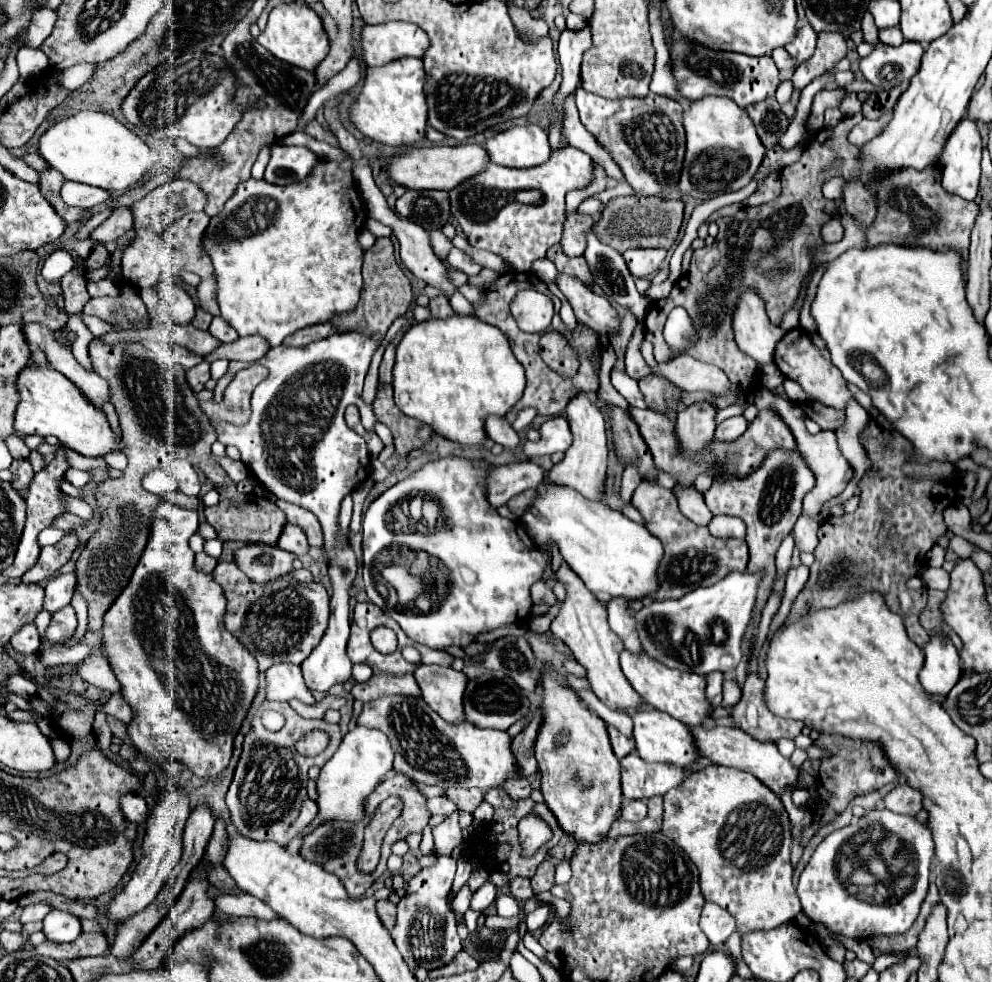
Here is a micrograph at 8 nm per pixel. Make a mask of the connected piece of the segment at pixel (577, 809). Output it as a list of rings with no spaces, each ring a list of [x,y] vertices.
[[[543,670],[543,704],[541,704],[543,724],[535,744],[535,756],[541,770],[541,792],[543,792],[545,804],[555,814],[565,834],[569,834],[577,844],[585,844],[585,842],[599,844],[609,834],[611,824],[619,818],[621,804],[623,804],[619,760],[615,758],[611,750],[607,724],[595,714],[591,714],[583,706],[583,702],[577,698],[577,694],[569,686],[563,686],[561,680],[563,680],[561,674]]]

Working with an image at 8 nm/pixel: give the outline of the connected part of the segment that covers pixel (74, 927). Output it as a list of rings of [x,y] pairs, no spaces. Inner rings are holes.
[[[51,910],[43,920],[43,932],[51,942],[73,942],[81,934],[81,922],[69,912]]]

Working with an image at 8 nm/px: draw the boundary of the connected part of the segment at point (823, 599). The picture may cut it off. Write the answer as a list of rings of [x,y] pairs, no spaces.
[[[875,409],[868,412],[869,422],[867,426],[859,432],[859,438],[873,462],[871,470],[861,478],[859,484],[859,508],[853,514],[843,514],[843,516],[829,516],[823,520],[821,528],[819,528],[819,544],[813,552],[815,562],[809,566],[809,580],[803,586],[803,590],[799,592],[799,596],[795,598],[791,612],[785,620],[783,626],[797,622],[803,614],[811,612],[811,610],[821,610],[821,608],[833,608],[841,602],[847,600],[855,600],[861,594],[867,592],[879,592],[885,596],[889,608],[899,614],[905,622],[907,634],[909,638],[923,648],[925,640],[927,640],[927,632],[923,630],[923,626],[919,624],[919,616],[925,610],[927,604],[927,590],[911,590],[911,598],[913,598],[913,606],[909,612],[903,612],[897,600],[897,582],[907,582],[907,578],[917,576],[925,562],[927,562],[927,552],[931,546],[937,544],[937,540],[947,532],[947,526],[943,522],[943,512],[945,508],[949,508],[955,500],[957,500],[957,490],[953,484],[945,484],[945,482],[937,482],[935,476],[941,474],[953,474],[955,468],[947,466],[947,464],[939,464],[939,462],[931,462],[929,466],[921,466],[913,460],[911,456],[911,444],[891,428],[891,424],[887,422],[887,418]]]

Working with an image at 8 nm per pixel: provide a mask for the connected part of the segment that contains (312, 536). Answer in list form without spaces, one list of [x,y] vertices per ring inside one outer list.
[[[279,500],[277,506],[283,508],[283,512],[287,514],[287,520],[289,520],[291,524],[299,526],[299,528],[305,532],[311,548],[323,548],[323,532],[321,532],[319,520],[317,520],[311,512],[303,510],[303,508],[299,508],[299,506],[291,506],[291,504],[283,502],[283,500]]]

